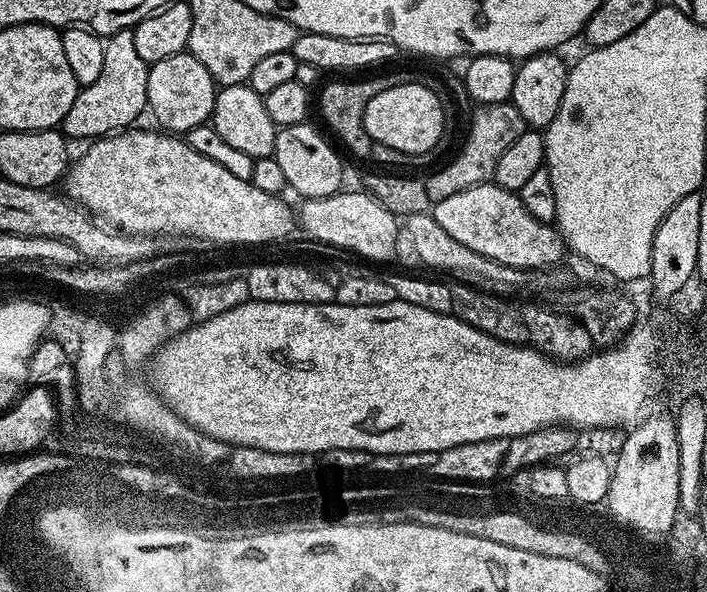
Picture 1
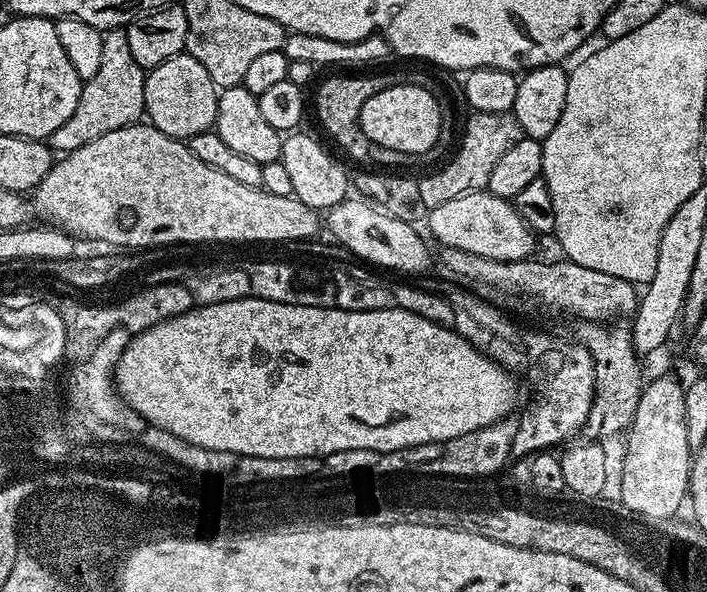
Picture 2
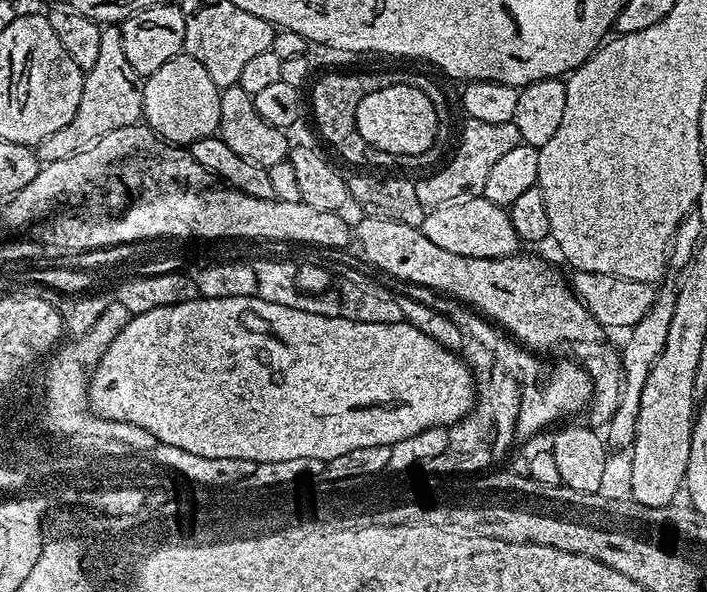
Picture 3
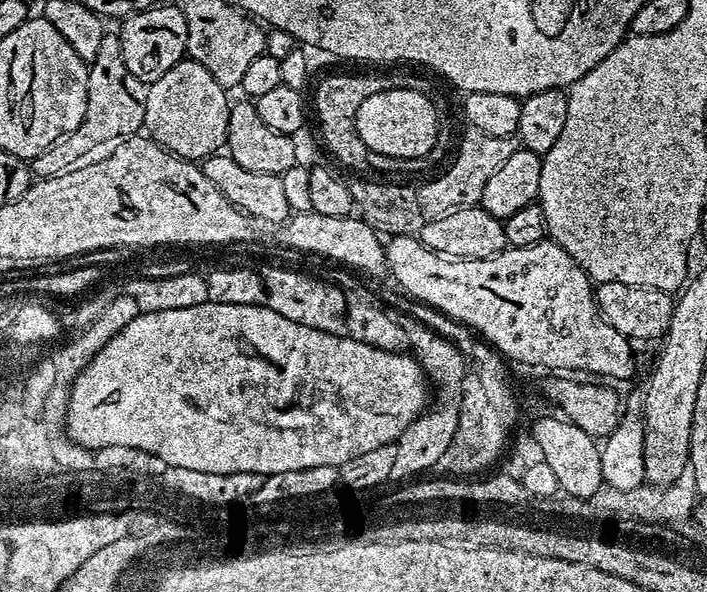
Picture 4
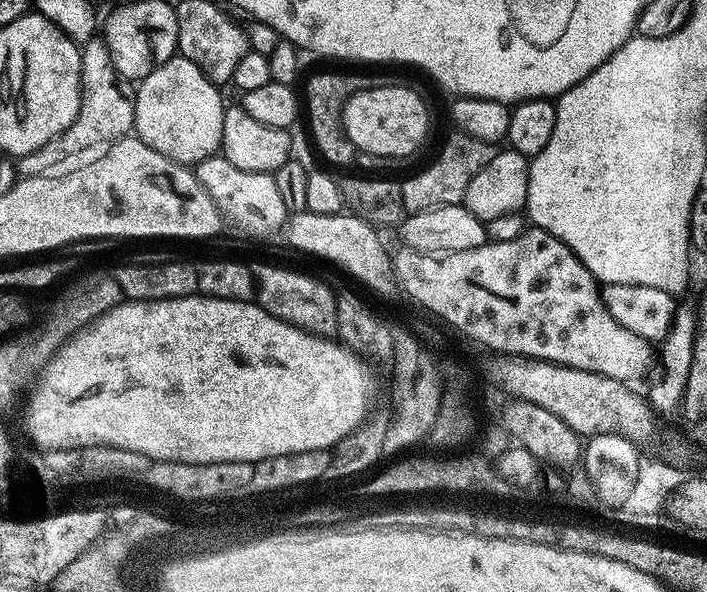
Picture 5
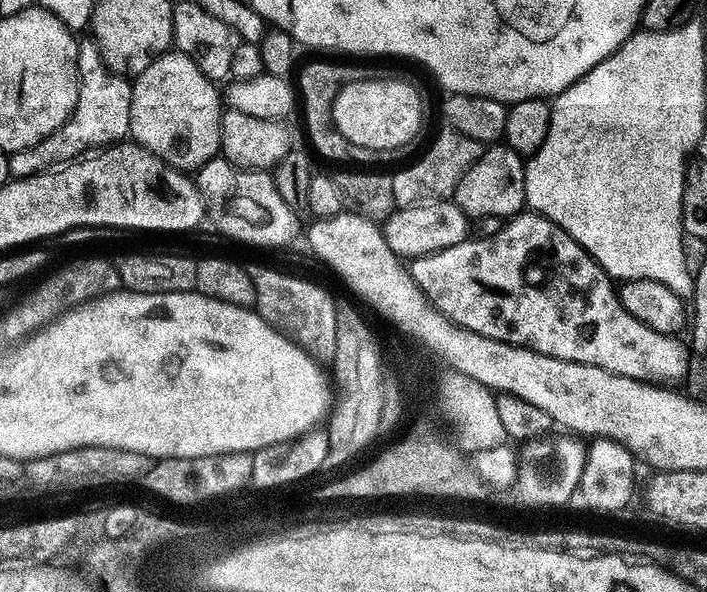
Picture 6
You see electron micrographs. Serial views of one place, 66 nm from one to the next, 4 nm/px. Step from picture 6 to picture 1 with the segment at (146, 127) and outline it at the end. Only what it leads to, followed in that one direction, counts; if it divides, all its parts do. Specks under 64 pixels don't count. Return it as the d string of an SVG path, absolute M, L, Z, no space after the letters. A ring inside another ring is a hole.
M185 50L148 69L148 108L156 115L161 129L172 134L187 134L194 126L209 123L212 119L218 85L210 70Z

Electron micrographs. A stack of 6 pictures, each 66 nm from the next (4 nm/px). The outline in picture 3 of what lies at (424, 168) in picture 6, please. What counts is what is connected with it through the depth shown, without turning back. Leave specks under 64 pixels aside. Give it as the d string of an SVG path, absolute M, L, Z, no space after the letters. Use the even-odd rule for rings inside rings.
M465 119L463 123L464 133L461 134L460 141L456 144L456 153L449 158L448 165L438 169L433 176L419 177L416 180L418 202L422 202L426 210L483 196L486 177L489 176L491 168L498 163L498 158L504 157L522 142L518 126L512 122L478 122Z

